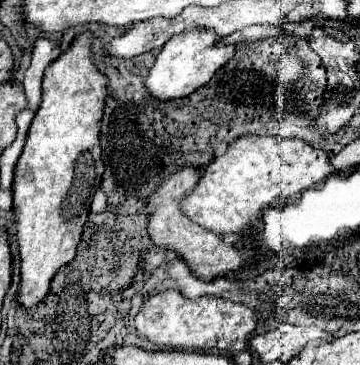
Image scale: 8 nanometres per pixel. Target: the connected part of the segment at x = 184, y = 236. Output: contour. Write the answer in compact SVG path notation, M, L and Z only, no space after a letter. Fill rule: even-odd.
M185 167L181 171L177 171L175 175L171 175L167 179L167 183L163 187L159 187L157 193L153 193L149 197L149 205L153 207L151 215L149 215L149 237L157 247L163 249L173 249L193 271L193 275L197 275L201 281L213 281L215 277L223 277L229 271L235 271L239 267L243 267L245 257L229 243L225 243L219 235L207 231L205 227L193 223L181 209L181 201L185 199L185 195L189 191L193 191L193 187L199 183L199 171Z

